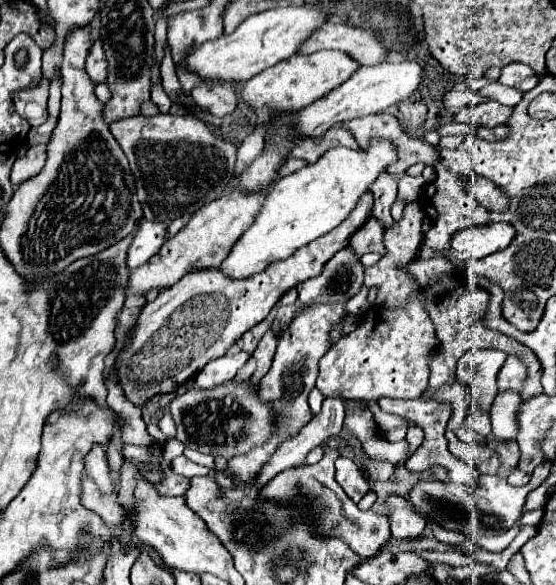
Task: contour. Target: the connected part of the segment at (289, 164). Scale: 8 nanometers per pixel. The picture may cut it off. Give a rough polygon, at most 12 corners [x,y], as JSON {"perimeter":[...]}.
{"perimeter":[[288,156],[276,174],[286,176],[306,162]]}

